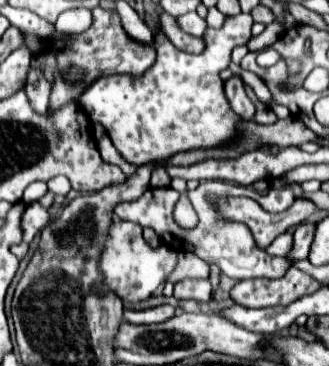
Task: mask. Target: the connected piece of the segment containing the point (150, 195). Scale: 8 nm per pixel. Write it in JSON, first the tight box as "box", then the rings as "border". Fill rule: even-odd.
{"box":[114,179,296,279],"border":[[[274,179],[270,181],[268,193],[258,193],[254,187],[242,187],[242,185],[234,185],[228,181],[206,181],[200,183],[200,187],[196,191],[190,191],[190,201],[196,209],[196,215],[200,215],[200,221],[194,229],[184,229],[180,227],[174,217],[174,205],[178,201],[178,193],[172,187],[162,187],[162,189],[154,189],[150,187],[140,199],[136,201],[128,201],[128,203],[118,203],[114,207],[114,213],[120,219],[128,219],[128,221],[136,221],[142,227],[152,227],[160,239],[164,241],[164,245],[170,245],[176,251],[192,251],[198,257],[202,257],[206,263],[214,261],[224,275],[232,277],[232,279],[252,279],[252,277],[268,277],[268,279],[278,279],[283,277],[290,265],[284,256],[272,257],[266,253],[264,249],[258,249],[253,236],[248,227],[242,223],[224,221],[216,211],[214,205],[208,201],[208,193],[220,193],[226,197],[252,197],[254,201],[258,201],[264,209],[272,211],[272,213],[280,213],[284,209],[288,209],[292,205],[292,201],[296,199],[292,183],[286,179]]]}

